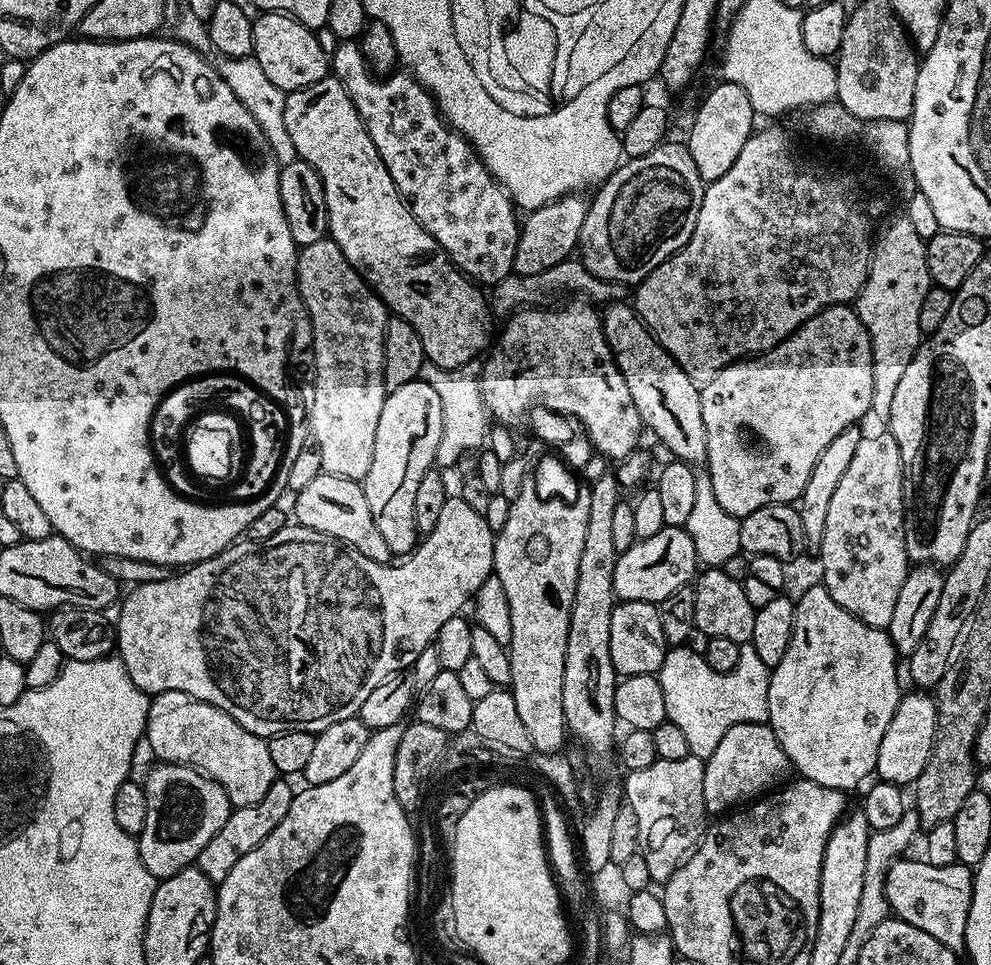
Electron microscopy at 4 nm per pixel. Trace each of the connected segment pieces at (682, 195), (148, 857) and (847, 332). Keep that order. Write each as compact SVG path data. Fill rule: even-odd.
M665 142L650 150L650 154L625 159L620 167L595 189L596 197L591 197L586 222L582 222L582 234L578 245L578 259L585 270L600 280L625 286L635 286L646 279L662 262L666 262L694 234L694 222L698 222L698 210L706 184L690 158L687 143Z
M163 762L155 765L148 772L148 777L142 780L144 793L146 794L146 826L142 826L138 843L140 846L140 857L150 870L150 874L157 878L173 876L178 870L195 865L198 854L218 830L226 822L226 818L232 813L234 805L228 800L226 790L218 782L211 780L209 776L203 776L197 768L188 768L184 764L165 764Z
M848 304L823 308L778 346L755 358L737 360L714 374L700 388L700 401L702 422L706 422L706 471L722 510L739 518L758 510L758 506L799 501L822 450L842 430L859 425L859 420L871 413L873 398L870 334L855 307Z

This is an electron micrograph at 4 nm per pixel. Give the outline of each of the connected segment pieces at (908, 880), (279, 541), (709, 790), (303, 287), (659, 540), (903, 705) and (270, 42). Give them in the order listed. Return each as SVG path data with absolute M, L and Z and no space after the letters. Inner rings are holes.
M923 858L908 859L895 860L886 874L884 896L889 909L899 919L910 922L910 926L918 926L918 930L926 930L926 934L938 938L942 946L963 949L966 922L970 918L973 869L959 862L950 866L930 866Z
M456 494L449 495L446 506L442 506L438 526L434 526L434 530L417 543L403 562L379 564L366 558L366 554L358 554L358 550L341 544L333 536L299 526L286 526L278 530L278 534L274 534L274 538L266 544L244 538L235 544L229 544L214 558L177 571L170 578L166 578L166 582L135 585L129 591L132 593L123 597L119 605L120 617L115 617L114 620L118 659L126 666L130 678L134 678L134 686L138 686L138 690L149 694L170 690L190 694L196 700L230 714L230 718L234 718L238 726L250 730L250 734L255 736L267 738L290 730L315 734L326 730L326 726L334 726L334 722L342 722L342 718L357 715L362 702L366 702L366 697L374 691L378 682L382 682L382 678L390 678L390 674L411 669L418 654L422 654L422 650L426 650L435 641L438 630L442 630L449 618L461 615L465 611L464 603L467 600L469 603L482 586L482 582L486 582L486 578L493 575L495 541L495 535L487 525L484 514L470 510L470 506L466 506L466 502L462 502Z
M742 722L738 726L730 726L730 730L722 734L722 742L718 742L714 754L704 761L704 807L709 813L724 814L737 806L747 805L763 797L769 790L783 785L789 779L788 772L792 771L786 750L782 750L774 730L767 722Z
M330 238L310 242L310 246L300 248L296 257L296 286L300 292L300 300L304 303L304 309L308 311L308 317L312 320L312 353L314 354L314 373L312 378L312 402L308 405L308 427L311 439L315 440L318 450L322 454L322 466L329 476L338 478L350 478L357 482L363 481L364 476L370 470L370 461L374 458L374 434L378 434L378 417L382 414L384 398L390 389L384 384L384 335L390 319L388 307L380 301L379 294L356 273L354 266L346 262L346 254L338 250L338 246Z
M665 526L658 530L658 534L645 540L637 540L625 552L617 555L614 566L614 596L617 601L646 602L658 606L666 598L670 598L674 590L685 587L697 572L694 538L690 538L684 527Z
M912 690L909 696L908 693L901 695L898 710L894 710L894 718L890 718L890 726L886 726L886 734L882 737L882 746L878 746L875 775L880 780L891 784L915 785L922 770L926 770L926 762L930 758L930 750L935 737L935 699L920 690Z
M260 12L256 19L252 21L254 30L254 46L252 47L252 59L262 66L262 71L274 86L278 86L285 94L294 90L302 90L306 86L314 86L314 82L322 82L322 78L329 75L330 56L320 45L320 40L313 29L307 28L302 22L298 22L292 16L287 16L285 12Z

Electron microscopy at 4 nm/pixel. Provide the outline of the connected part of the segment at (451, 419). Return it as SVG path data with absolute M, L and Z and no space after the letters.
M426 362L420 371L419 379L430 382L430 386L434 386L438 394L438 399L442 401L442 438L438 438L436 451L436 464L441 469L449 470L467 452L475 453L485 443L490 420L480 393L480 370L481 365L476 362L453 369L439 368Z

